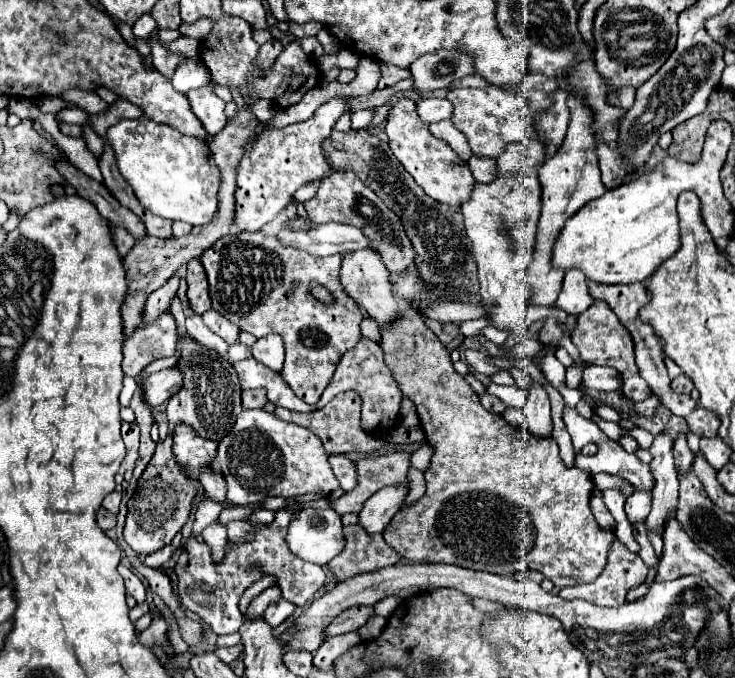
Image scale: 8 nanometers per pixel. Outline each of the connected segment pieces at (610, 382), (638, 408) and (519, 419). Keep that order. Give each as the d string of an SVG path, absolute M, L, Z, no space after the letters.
M587 366L581 376L581 386L589 390L617 390L621 386L621 374L609 366Z
M653 394L653 396L649 396L647 400L635 404L635 414L643 416L643 418L653 418L653 416L655 416L655 410L657 410L659 404L661 404L659 398L655 398L655 394Z
M507 408L505 410L505 420L509 424L517 424L517 426L525 426L525 416L521 408Z

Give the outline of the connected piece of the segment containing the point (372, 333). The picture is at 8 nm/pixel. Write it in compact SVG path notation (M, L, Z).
M365 318L365 320L361 322L361 332L363 332L365 338L369 338L369 340L373 340L373 342L379 342L379 340L381 340L379 326L375 324L373 318Z

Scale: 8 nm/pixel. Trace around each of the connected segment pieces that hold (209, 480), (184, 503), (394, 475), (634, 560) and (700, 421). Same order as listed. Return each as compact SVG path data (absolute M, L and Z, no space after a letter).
M213 464L199 468L199 482L201 482L201 486L205 488L205 492L211 500L227 504L227 500L225 500L225 480L223 480L221 472L213 468Z
M171 436L157 444L155 454L147 468L143 470L135 494L127 502L127 520L123 528L125 542L139 554L151 554L171 544L173 536L181 532L185 522L189 520L193 498L197 492L197 482L189 480L181 468L175 464L175 454L171 450Z
M395 450L389 454L365 456L355 462L357 466L357 486L345 492L341 498L331 500L331 508L339 514L361 512L363 502L373 496L383 486L407 484L411 454L405 450Z
M619 540L613 542L611 550L609 550L609 560L607 560L607 566L605 566L605 572L591 584L581 584L581 586L573 586L573 588L563 588L559 592L559 596L563 600L575 600L575 598L581 598L581 600L587 600L591 604L597 604L597 606L605 606L605 608L615 608L615 606L621 606L625 604L625 596L627 596L627 590L629 588L635 588L639 584L645 584L647 580L647 566L645 562L629 552Z
M701 406L689 414L687 418L687 428L691 434L699 436L699 438L713 438L717 436L717 430L719 430L719 418L707 410L703 410Z

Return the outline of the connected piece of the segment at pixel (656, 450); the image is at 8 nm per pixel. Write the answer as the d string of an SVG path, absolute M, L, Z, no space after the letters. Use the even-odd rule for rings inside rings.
M669 434L655 436L653 446L649 448L653 460L651 460L651 472L655 474L655 490L653 490L653 508L645 520L647 530L651 532L663 532L663 522L675 514L677 508L677 470L673 466L673 438Z

